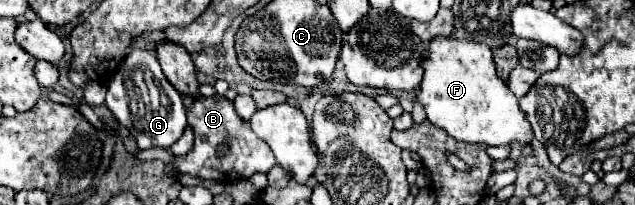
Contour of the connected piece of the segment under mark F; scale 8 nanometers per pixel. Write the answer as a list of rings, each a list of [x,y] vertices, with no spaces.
[[[436,37],[422,53],[424,79],[416,101],[424,107],[428,121],[444,129],[450,137],[484,145],[530,145],[534,139],[530,121],[522,115],[518,99],[496,75],[492,51],[484,43],[456,37]]]

